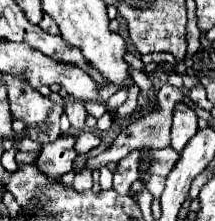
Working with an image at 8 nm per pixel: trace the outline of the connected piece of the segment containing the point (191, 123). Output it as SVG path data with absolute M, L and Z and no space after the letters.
M177 103L173 111L173 125L171 125L171 147L181 151L187 141L197 133L197 115L185 103Z

